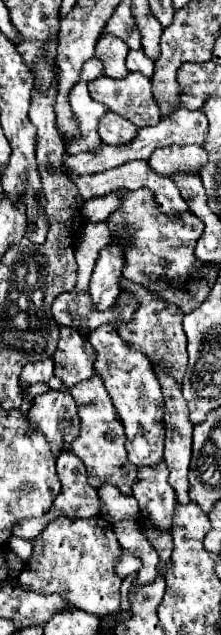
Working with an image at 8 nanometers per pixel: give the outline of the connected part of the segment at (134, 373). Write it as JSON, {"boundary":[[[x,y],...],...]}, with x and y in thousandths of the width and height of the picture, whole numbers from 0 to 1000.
{"boundary":[[[457,512],[403,524],[403,540],[439,556],[430,581],[484,606],[484,619],[511,628],[511,641],[557,663],[575,685],[575,713],[602,732],[710,732],[738,723],[738,619],[701,587],[683,587],[683,572],[602,543],[557,537],[502,512]]]}

